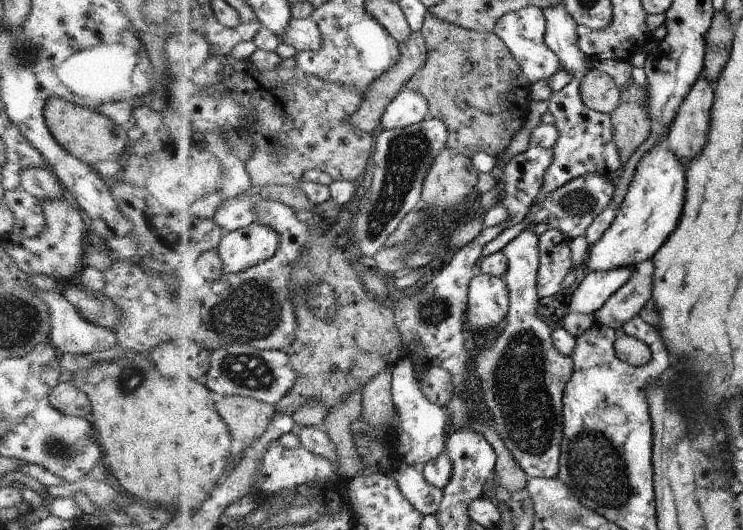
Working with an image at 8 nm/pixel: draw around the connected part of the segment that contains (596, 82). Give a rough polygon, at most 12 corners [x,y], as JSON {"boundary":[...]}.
{"boundary":[[596,68],[584,74],[584,104],[611,114],[622,102],[615,79]]}

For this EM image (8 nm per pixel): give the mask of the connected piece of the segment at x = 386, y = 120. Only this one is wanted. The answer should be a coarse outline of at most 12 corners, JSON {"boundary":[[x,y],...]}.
{"boundary":[[407,86],[390,104],[383,129],[420,124],[428,98]]}

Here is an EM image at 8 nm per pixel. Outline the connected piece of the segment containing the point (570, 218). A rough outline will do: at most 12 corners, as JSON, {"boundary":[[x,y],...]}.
{"boundary":[[587,174],[539,198],[482,248],[500,252],[528,224],[574,239],[612,201],[615,179]]}

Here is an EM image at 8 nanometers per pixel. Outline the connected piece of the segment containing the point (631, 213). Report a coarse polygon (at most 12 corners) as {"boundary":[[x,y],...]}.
{"boundary":[[666,144],[638,162],[584,273],[650,262],[678,226],[686,168]]}

